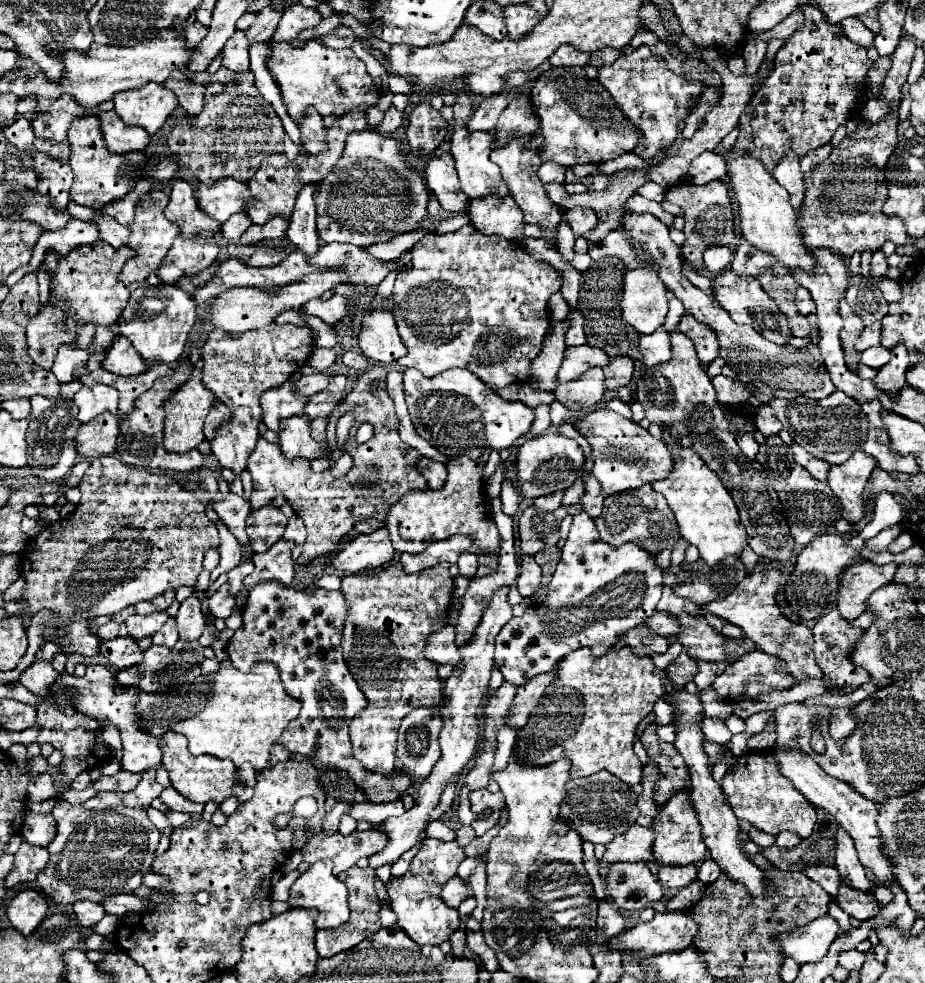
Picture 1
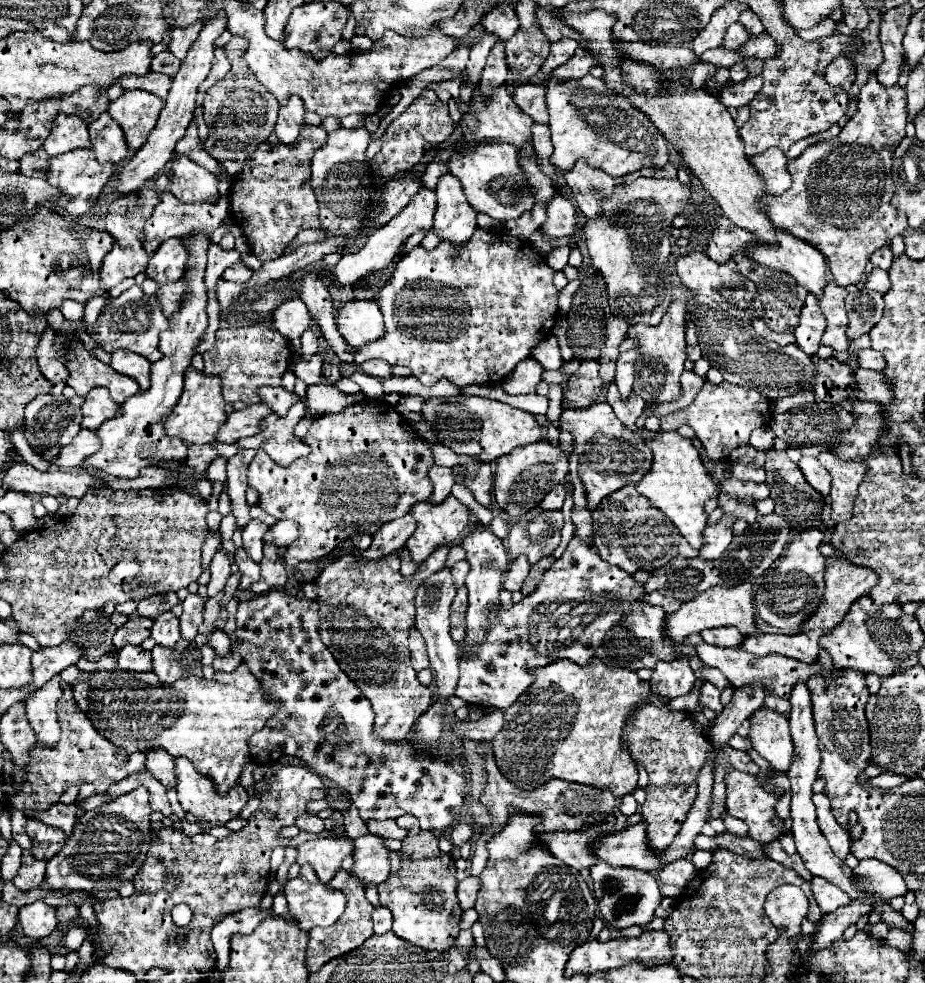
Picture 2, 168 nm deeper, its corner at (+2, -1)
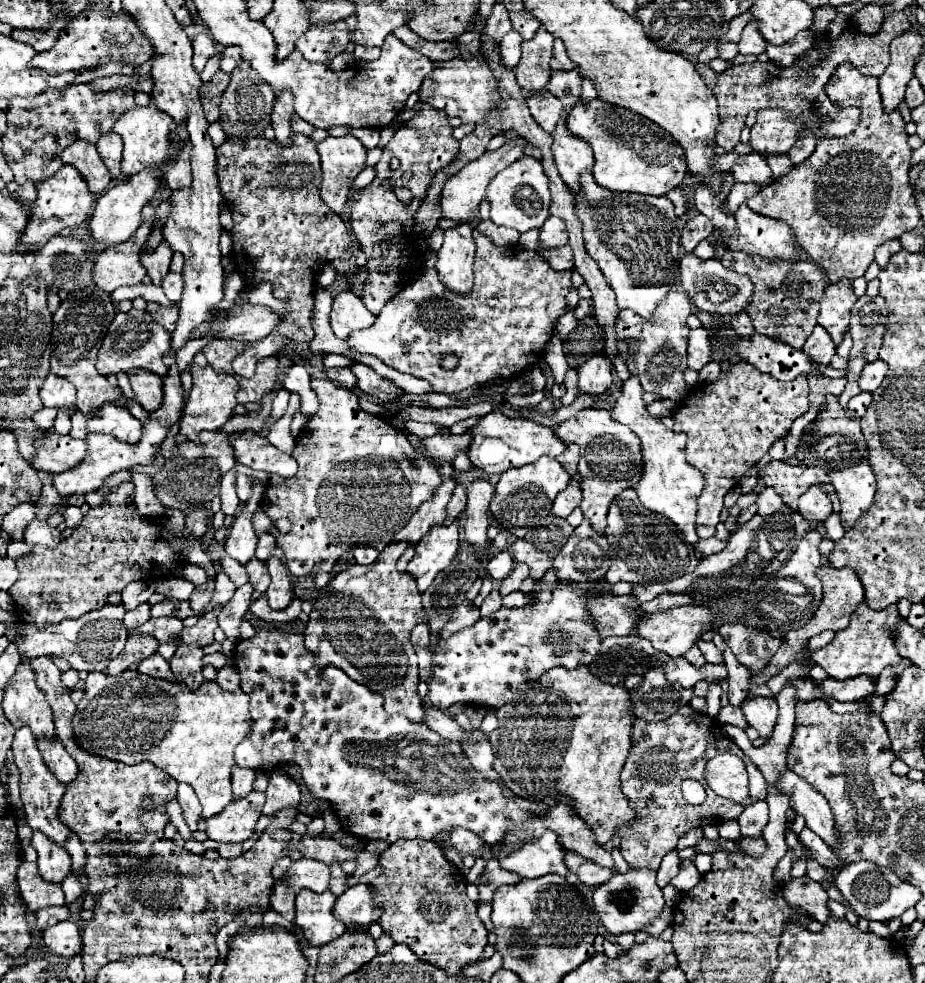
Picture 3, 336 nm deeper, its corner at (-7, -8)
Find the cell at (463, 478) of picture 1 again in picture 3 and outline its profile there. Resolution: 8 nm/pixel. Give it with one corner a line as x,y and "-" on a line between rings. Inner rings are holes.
459,520
449,526
435,526
417,546
415,556
407,564
407,574
417,582
419,592
425,592
435,576
445,570
459,550

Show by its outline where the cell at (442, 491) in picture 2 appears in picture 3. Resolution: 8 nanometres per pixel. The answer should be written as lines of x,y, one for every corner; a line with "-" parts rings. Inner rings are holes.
459,484
451,496
451,502
447,506
447,518
443,524
451,524
453,520
457,520
465,510
465,488

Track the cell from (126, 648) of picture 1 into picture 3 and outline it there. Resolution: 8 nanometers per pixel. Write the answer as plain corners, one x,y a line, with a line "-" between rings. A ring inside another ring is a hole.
153,654
151,658
143,660
143,662
139,664
139,672
147,674
147,676
155,676
155,678
163,678
163,680
175,682
173,672
169,670
169,662
167,662
161,654

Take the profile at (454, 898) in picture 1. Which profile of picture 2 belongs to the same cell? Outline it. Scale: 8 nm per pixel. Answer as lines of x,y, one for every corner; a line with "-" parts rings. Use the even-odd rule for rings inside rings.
466,877
464,881
458,883
456,895
458,895
458,903
460,903
460,907
462,907
464,911
474,907
478,887
480,887
480,879
476,879
476,877

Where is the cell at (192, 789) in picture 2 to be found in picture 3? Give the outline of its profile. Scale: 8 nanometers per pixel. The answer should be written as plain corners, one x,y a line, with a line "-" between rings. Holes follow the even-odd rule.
251,792
239,800
233,800
227,810
207,820
207,834
215,842
245,842
253,836
255,824
265,804
263,792

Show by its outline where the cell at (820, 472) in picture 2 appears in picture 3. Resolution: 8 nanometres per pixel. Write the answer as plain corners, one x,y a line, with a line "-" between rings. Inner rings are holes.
811,486
801,498
799,498
799,508
797,512
807,520
807,522
825,522
829,514
833,512
829,496
821,490
821,486

